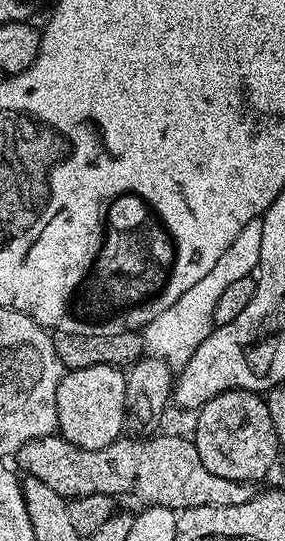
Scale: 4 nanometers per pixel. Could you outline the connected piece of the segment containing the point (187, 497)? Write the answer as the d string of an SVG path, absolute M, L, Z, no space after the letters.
M58 433L29 440L29 444L18 452L18 469L26 477L41 480L41 484L53 488L53 492L68 500L94 493L132 494L137 501L143 502L139 504L164 506L176 512L202 506L245 504L257 493L252 483L213 476L213 472L201 464L201 456L197 456L197 448L190 437L163 434L148 442L134 442L127 437L121 436L113 444L96 450L77 448L77 444L69 444L69 440L59 437Z

